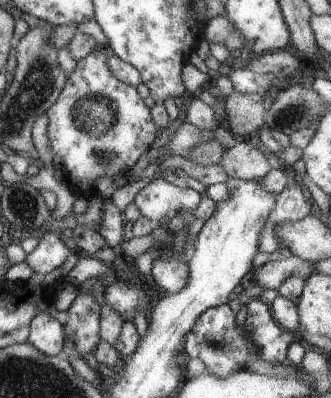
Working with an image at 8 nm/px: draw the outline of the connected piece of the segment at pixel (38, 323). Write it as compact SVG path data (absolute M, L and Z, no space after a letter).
M45 311L43 315L39 314L34 319L30 328L30 337L27 338L27 343L33 345L37 351L42 351L48 356L63 353L62 349L66 339L66 332L62 320L51 317Z

